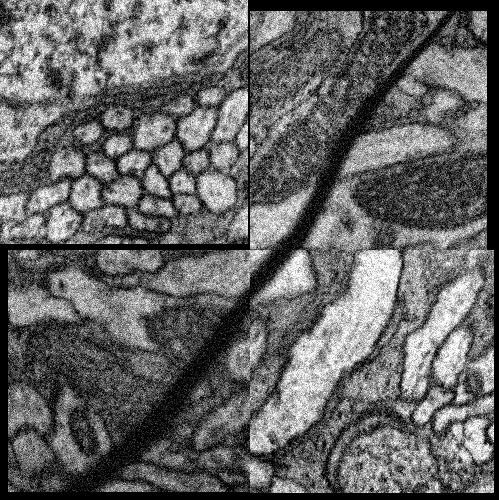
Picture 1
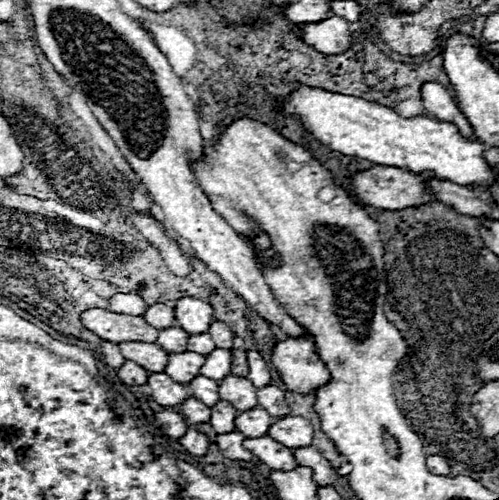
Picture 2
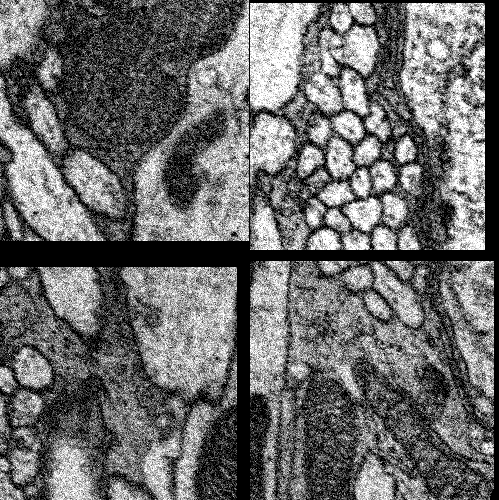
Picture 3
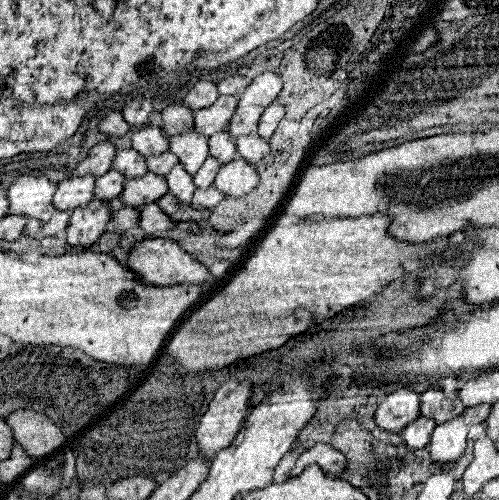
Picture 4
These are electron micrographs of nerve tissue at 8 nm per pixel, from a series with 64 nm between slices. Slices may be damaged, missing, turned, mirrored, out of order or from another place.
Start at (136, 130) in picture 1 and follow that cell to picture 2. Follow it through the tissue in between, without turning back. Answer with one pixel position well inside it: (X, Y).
(165, 391)

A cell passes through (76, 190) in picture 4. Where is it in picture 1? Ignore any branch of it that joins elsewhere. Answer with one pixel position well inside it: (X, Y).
(41, 201)

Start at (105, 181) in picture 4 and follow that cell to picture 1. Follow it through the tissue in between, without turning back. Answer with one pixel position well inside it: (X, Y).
(87, 191)

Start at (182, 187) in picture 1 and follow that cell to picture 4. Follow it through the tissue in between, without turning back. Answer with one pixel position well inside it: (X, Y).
(205, 177)

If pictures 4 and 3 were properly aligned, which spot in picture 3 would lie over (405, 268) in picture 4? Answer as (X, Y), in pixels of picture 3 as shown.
(161, 414)

